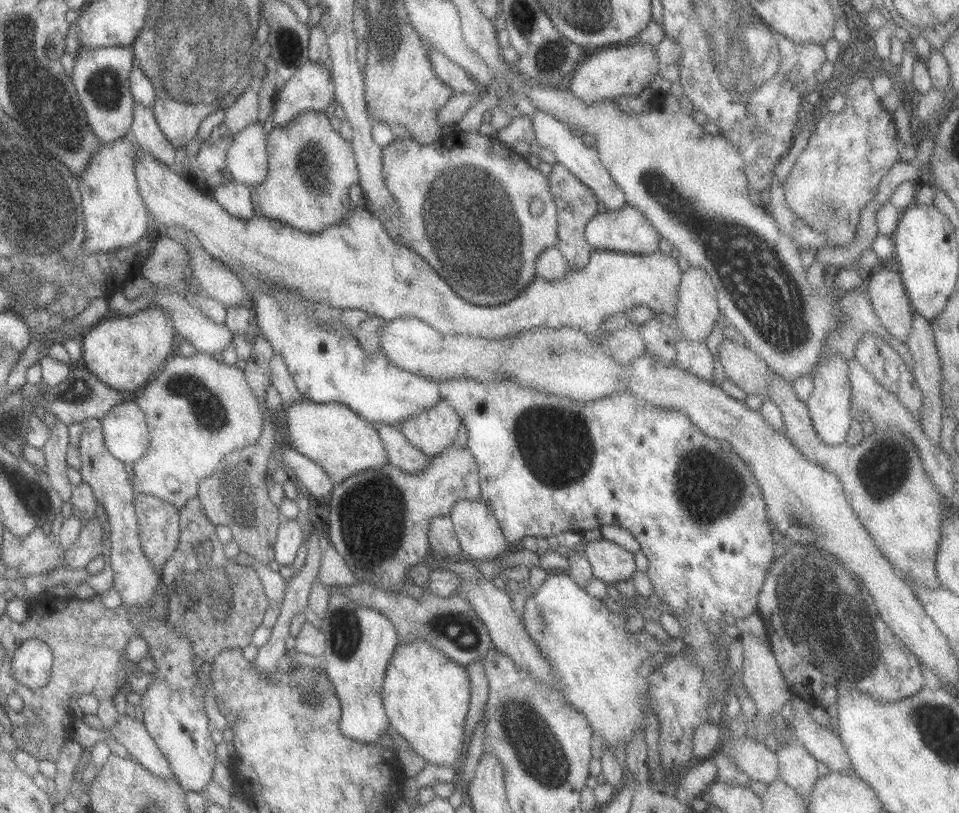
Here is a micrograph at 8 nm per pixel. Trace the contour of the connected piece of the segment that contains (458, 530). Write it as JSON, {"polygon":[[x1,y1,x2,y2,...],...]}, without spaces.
{"polygon":[[456,500,448,511,448,517,463,556,491,561,510,548,492,512,481,501]]}

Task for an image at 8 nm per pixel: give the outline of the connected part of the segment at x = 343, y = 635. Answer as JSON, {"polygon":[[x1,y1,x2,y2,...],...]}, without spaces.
{"polygon":[[333,586,334,592,329,593,328,603,324,616,319,620,321,632,325,639,324,649,321,658,324,662,324,669,329,684,333,688,333,694,338,698,340,704,340,719,338,729,343,736,354,740,359,744,379,744,379,738,387,732,388,718,385,716,381,704,380,689,383,683,385,669,392,652,398,644,396,632,387,617,379,614,373,608,365,608,361,604,355,604,346,596,345,586]]}

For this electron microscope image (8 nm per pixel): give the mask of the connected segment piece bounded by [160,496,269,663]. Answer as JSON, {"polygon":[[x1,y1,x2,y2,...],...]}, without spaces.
{"polygon":[[193,497,178,510,179,541,171,557,163,563,160,578,164,584,165,600,168,602,166,622,173,624,174,630,186,636,190,644,192,658,211,662,221,651,242,649,251,642,254,628,261,625,261,618,268,604,263,587,256,572,249,566,238,564,223,556,223,547,217,540,215,525,207,520,198,497]]}

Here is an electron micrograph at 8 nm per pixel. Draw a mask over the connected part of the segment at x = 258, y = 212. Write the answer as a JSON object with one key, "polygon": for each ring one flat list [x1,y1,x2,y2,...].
{"polygon":[[322,111,301,112,281,128,273,127,266,135,265,146,265,178,251,187,255,216,313,234,339,224,351,212,343,206,349,186,358,182,350,141,330,127]]}

